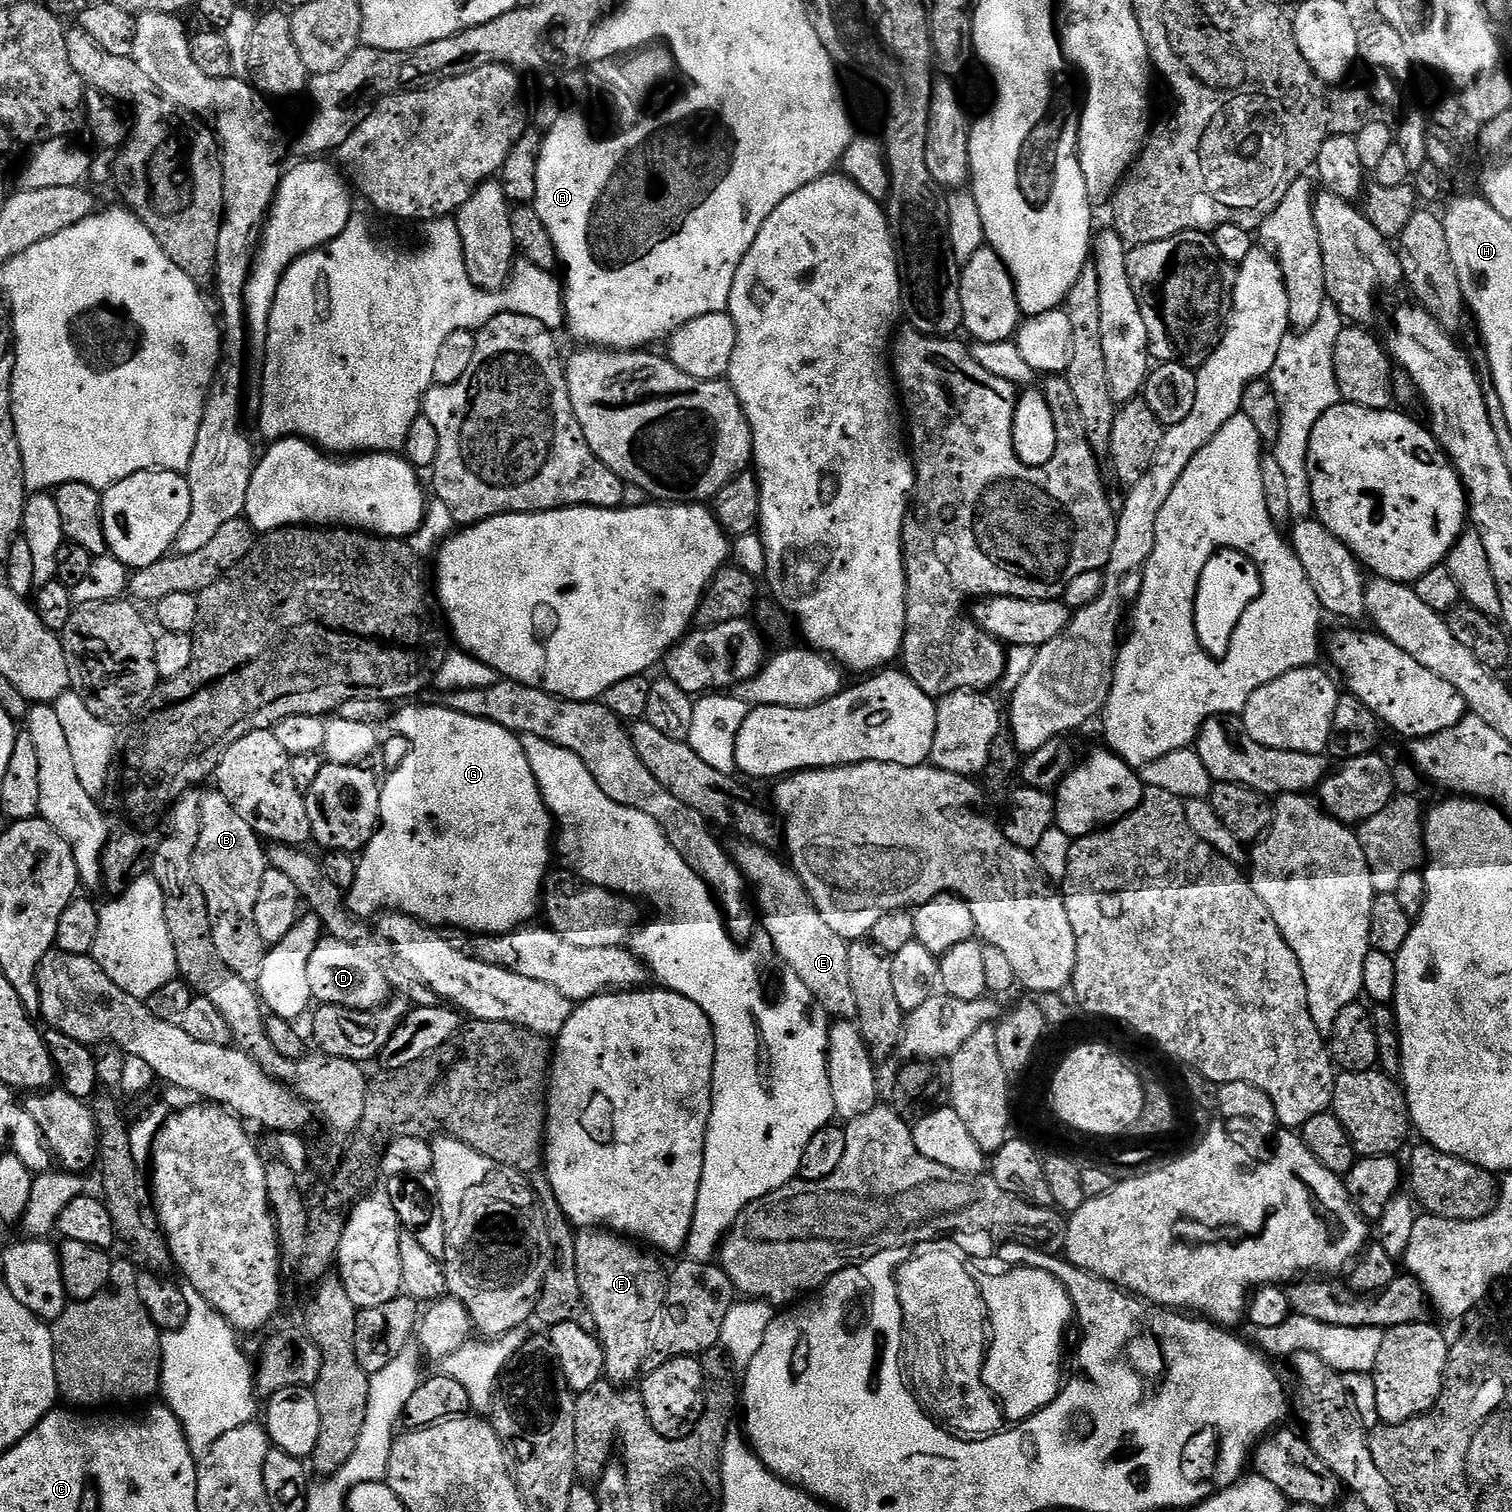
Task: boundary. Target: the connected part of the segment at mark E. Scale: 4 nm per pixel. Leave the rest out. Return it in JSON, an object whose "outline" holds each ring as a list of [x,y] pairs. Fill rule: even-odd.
{"outline":[[[740,840],[731,845],[730,855],[744,875],[747,887],[756,891],[754,904],[758,909],[762,932],[764,928],[773,950],[784,959],[787,971],[806,982],[806,990],[814,994],[816,1001],[828,1011],[829,1017],[852,1020],[856,1016],[856,1006],[847,962],[849,941],[830,930],[826,918],[818,914],[798,874],[783,859],[780,861],[775,851],[751,844],[749,840]]]}

